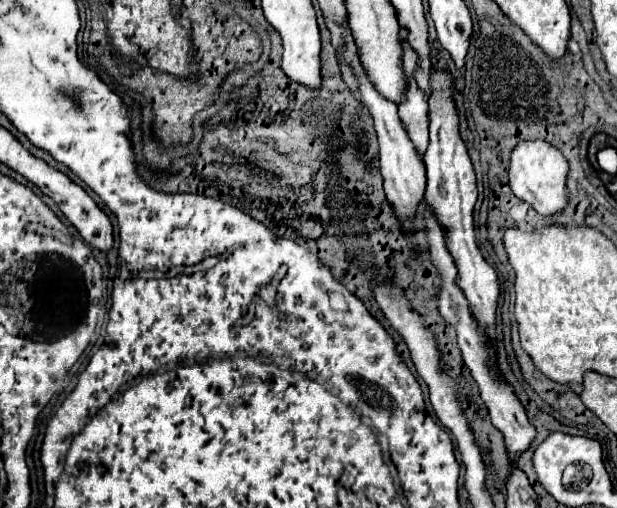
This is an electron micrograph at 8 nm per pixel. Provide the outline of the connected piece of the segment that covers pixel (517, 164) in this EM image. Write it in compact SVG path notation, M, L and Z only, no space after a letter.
M525 140L515 144L511 150L511 164L509 164L509 184L517 198L531 204L539 214L551 216L565 208L567 192L565 192L565 178L569 172L569 164L559 148L551 146L551 142L539 140Z

